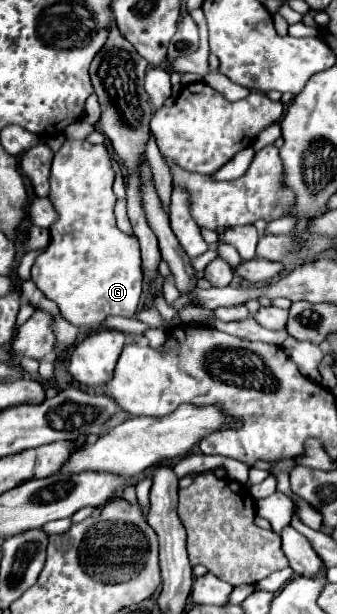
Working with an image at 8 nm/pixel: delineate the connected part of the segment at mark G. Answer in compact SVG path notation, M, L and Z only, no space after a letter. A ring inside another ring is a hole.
M66 141L60 151L54 155L50 169L50 193L48 199L54 205L56 221L50 225L50 245L42 255L36 257L32 265L34 285L60 307L60 313L72 325L94 331L108 317L134 317L142 293L142 269L140 269L140 247L138 239L120 231L114 219L114 201L112 191L114 173L110 167L110 157L104 145L92 145L88 141Z

